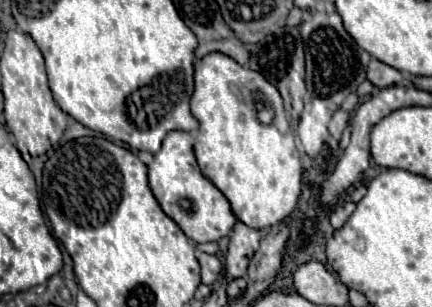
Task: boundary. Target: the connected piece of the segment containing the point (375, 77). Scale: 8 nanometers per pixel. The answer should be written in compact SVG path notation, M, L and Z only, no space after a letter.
M372 58L370 60L370 66L368 66L368 76L366 76L376 88L386 88L386 86L394 86L394 84L400 84L404 80L404 76L394 70L392 66L386 66L382 64L380 60Z

